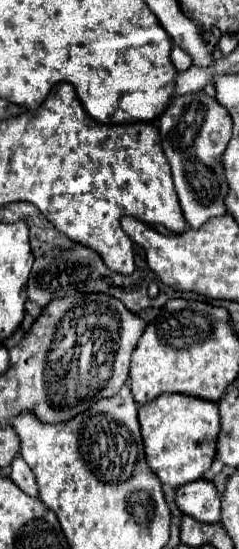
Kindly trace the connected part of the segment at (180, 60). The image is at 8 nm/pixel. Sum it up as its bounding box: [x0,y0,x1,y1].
[170,47,192,72]

